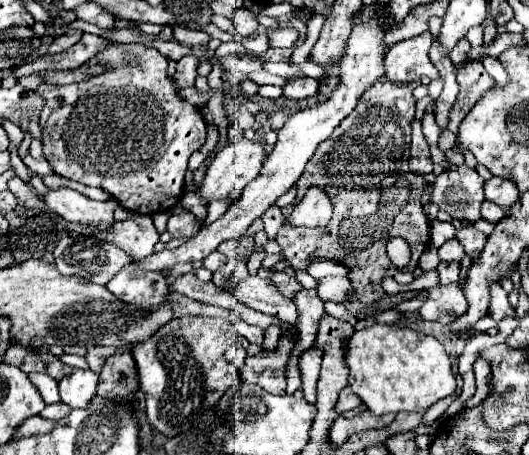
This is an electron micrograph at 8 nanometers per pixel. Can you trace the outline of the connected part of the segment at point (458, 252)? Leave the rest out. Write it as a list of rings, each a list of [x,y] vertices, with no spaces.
[[[450,240],[438,248],[438,254],[442,262],[460,262],[464,256],[464,246],[460,246],[458,240]]]

